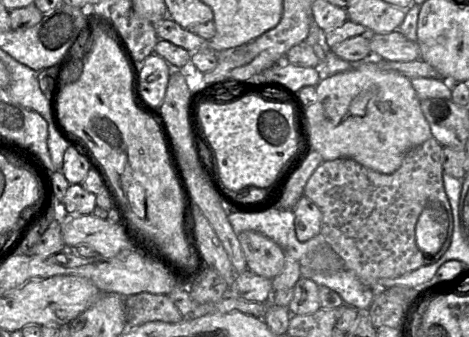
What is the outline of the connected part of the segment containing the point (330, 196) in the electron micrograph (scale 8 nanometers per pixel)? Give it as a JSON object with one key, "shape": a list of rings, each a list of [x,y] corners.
{"shape":[[[431,137],[410,150],[400,168],[392,174],[371,170],[352,159],[338,158],[324,161],[309,178],[304,195],[322,212],[320,234],[343,260],[345,269],[365,285],[376,287],[379,280],[397,278],[436,263],[448,250],[453,234],[453,213],[443,183],[443,148]]]}

